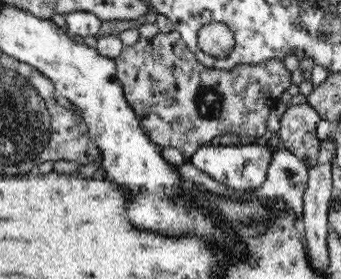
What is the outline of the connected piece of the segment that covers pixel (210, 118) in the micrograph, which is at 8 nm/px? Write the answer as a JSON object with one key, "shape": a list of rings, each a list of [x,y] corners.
{"shape":[[[177,31],[159,32],[151,38],[140,37],[133,45],[125,45],[114,61],[127,105],[137,115],[136,119],[149,141],[161,148],[181,151],[186,162],[199,148],[221,134],[259,137],[267,134],[267,118],[271,109],[276,108],[280,96],[292,84],[292,74],[285,68],[284,61],[277,58],[263,64],[237,64],[232,70],[207,68],[198,61]]]}

